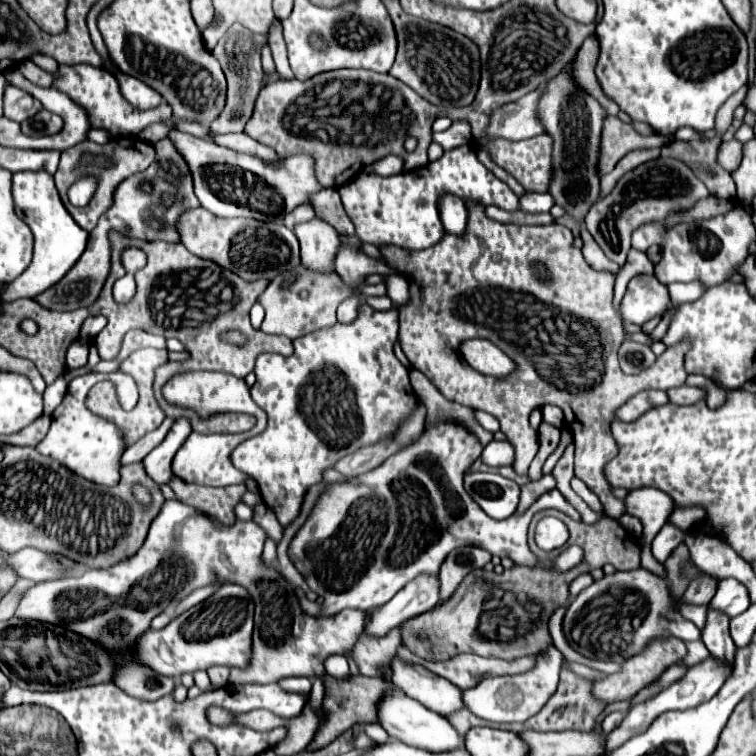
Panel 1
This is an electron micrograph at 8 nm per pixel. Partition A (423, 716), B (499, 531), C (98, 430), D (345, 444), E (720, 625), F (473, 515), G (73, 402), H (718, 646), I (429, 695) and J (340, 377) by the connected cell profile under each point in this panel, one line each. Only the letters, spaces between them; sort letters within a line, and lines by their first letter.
A
B F
C G
D J
E H
I

